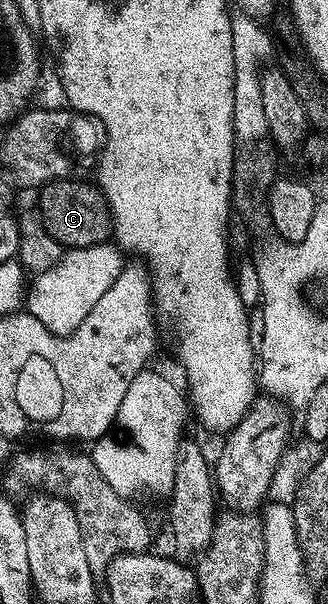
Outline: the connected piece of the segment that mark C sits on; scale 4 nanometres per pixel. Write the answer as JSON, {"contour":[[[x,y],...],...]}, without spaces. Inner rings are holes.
{"contour":[[[56,179],[42,186],[37,206],[42,225],[59,247],[80,249],[102,245],[112,236],[111,209],[107,199],[94,184],[87,181]]]}

